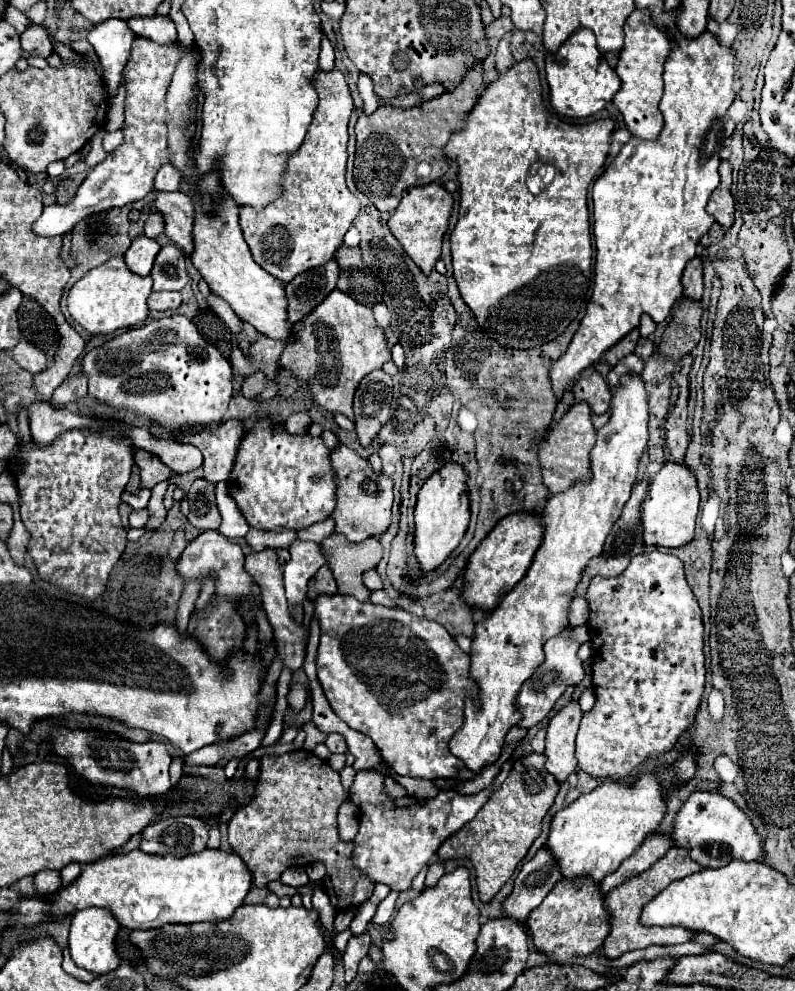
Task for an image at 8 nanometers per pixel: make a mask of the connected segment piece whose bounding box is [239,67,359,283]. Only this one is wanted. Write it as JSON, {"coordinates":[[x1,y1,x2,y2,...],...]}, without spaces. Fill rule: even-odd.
{"coordinates":[[335,67,331,73,321,69,315,71,313,87,319,95,319,105,313,113,313,129,309,129,299,151,287,161,281,195,259,211,241,205,239,215,255,263,283,283,289,283,295,275,307,269,331,261,333,253,343,243,343,235,359,215,359,201,345,185,347,123,353,113,349,85,345,75]]}

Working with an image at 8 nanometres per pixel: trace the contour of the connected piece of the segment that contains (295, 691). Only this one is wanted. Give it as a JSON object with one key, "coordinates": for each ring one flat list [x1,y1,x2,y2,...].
{"coordinates":[[293,685,291,691,289,691,289,703,295,711,299,711,303,705,305,705,305,697,307,697,307,691,303,685]]}

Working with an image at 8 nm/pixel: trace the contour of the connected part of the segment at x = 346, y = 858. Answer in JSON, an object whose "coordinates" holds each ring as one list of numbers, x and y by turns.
{"coordinates":[[291,751,285,755,265,755,265,763,261,767,261,779,255,787,255,795,251,805,245,805,235,811,229,821,229,843,233,851,251,867,253,883,257,887,265,887,269,881,279,879,279,875,289,867,307,867,317,861,325,861,325,891,331,897,339,897,341,901,331,901,337,911,345,911,349,907,357,907,373,895,373,883,353,867,351,853,353,843,341,841,337,835,337,809,345,799,345,791,339,781,339,773,335,773,327,761,315,757,311,751]]}

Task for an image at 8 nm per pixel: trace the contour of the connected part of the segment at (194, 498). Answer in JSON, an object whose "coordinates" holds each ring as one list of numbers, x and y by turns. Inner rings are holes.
{"coordinates":[[201,477,201,479,195,479,187,491,187,501,191,507,187,521,201,531,219,529,221,525,217,501,215,501,215,487,217,487,215,483]]}

